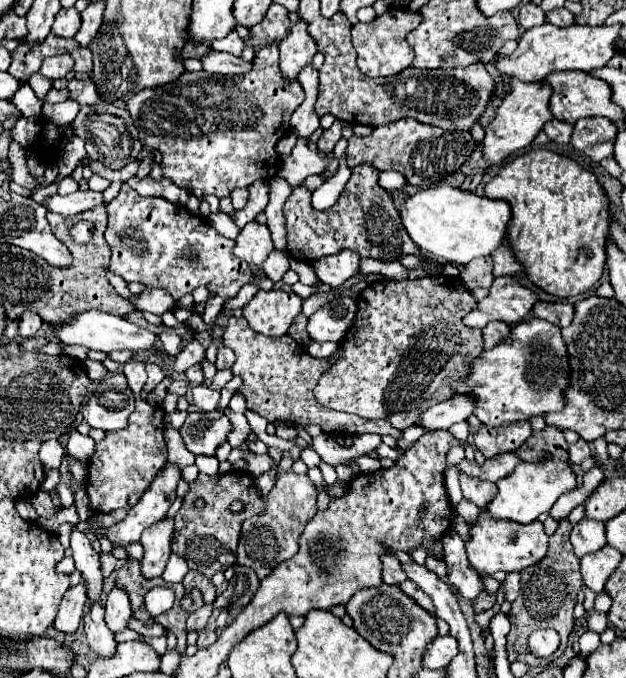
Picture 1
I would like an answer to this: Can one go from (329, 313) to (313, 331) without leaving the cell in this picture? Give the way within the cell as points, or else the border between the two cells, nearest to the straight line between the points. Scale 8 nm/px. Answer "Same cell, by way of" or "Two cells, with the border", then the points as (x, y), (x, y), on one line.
Same cell, by way of (319, 321)

